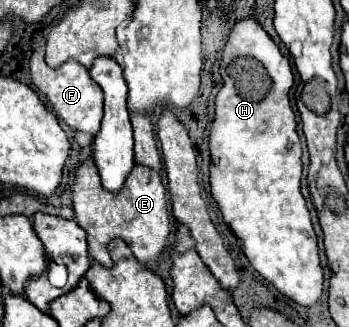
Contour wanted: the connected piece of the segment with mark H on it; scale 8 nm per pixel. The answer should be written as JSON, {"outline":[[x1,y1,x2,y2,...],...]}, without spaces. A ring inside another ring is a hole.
{"outline":[[245,19,239,21,231,35,229,41,223,49,223,59,221,59,221,77,223,77,223,87,219,89,219,95,215,99,215,121,213,121,213,129,211,129,211,139,209,139,209,147,211,147,211,193,223,213,223,221,233,229,233,233,237,235,237,239,243,245,243,253,247,255,247,259,251,261,251,265,283,295,287,295,289,299,293,299,295,303,303,305,303,307,311,307,315,305,321,295,323,295,323,269,321,269,321,259,319,259,319,247,317,247,317,235,313,231,311,225,311,215,307,209,307,203,301,195,301,171,303,171,303,149,301,149,301,141,297,135,297,121,295,121,295,113,291,109,289,103,289,89,293,85,293,73,291,73,291,63,289,59,279,51,277,43,259,27,259,23,255,19]]}

